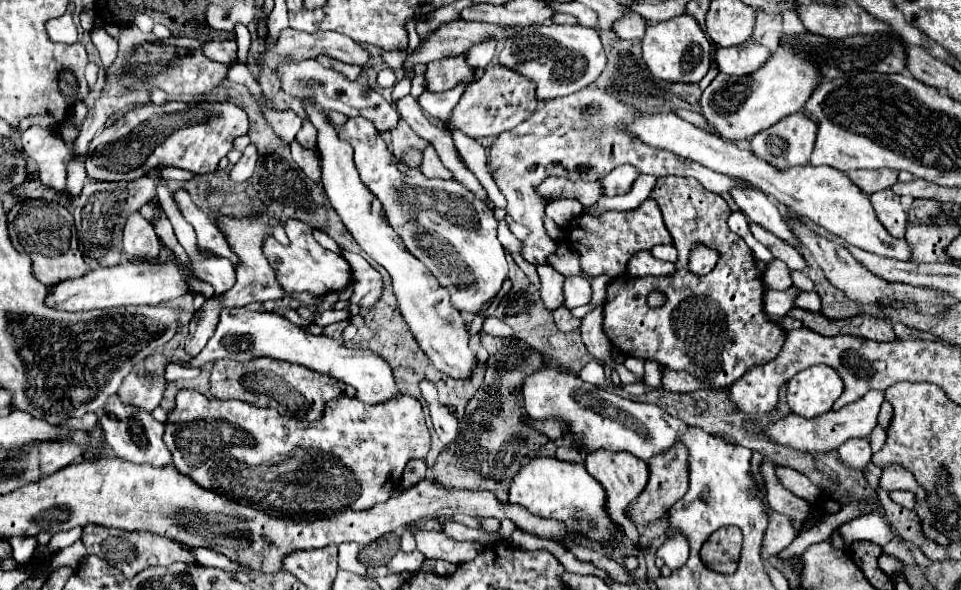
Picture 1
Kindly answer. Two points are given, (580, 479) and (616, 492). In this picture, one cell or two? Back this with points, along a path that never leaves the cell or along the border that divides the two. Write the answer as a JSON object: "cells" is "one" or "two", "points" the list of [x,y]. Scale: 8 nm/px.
{"cells":"two","points":[[585,464],[589,475],[592,475],[604,487],[604,492],[607,494],[605,507],[610,513],[611,519],[614,519],[622,527],[626,543]]}

